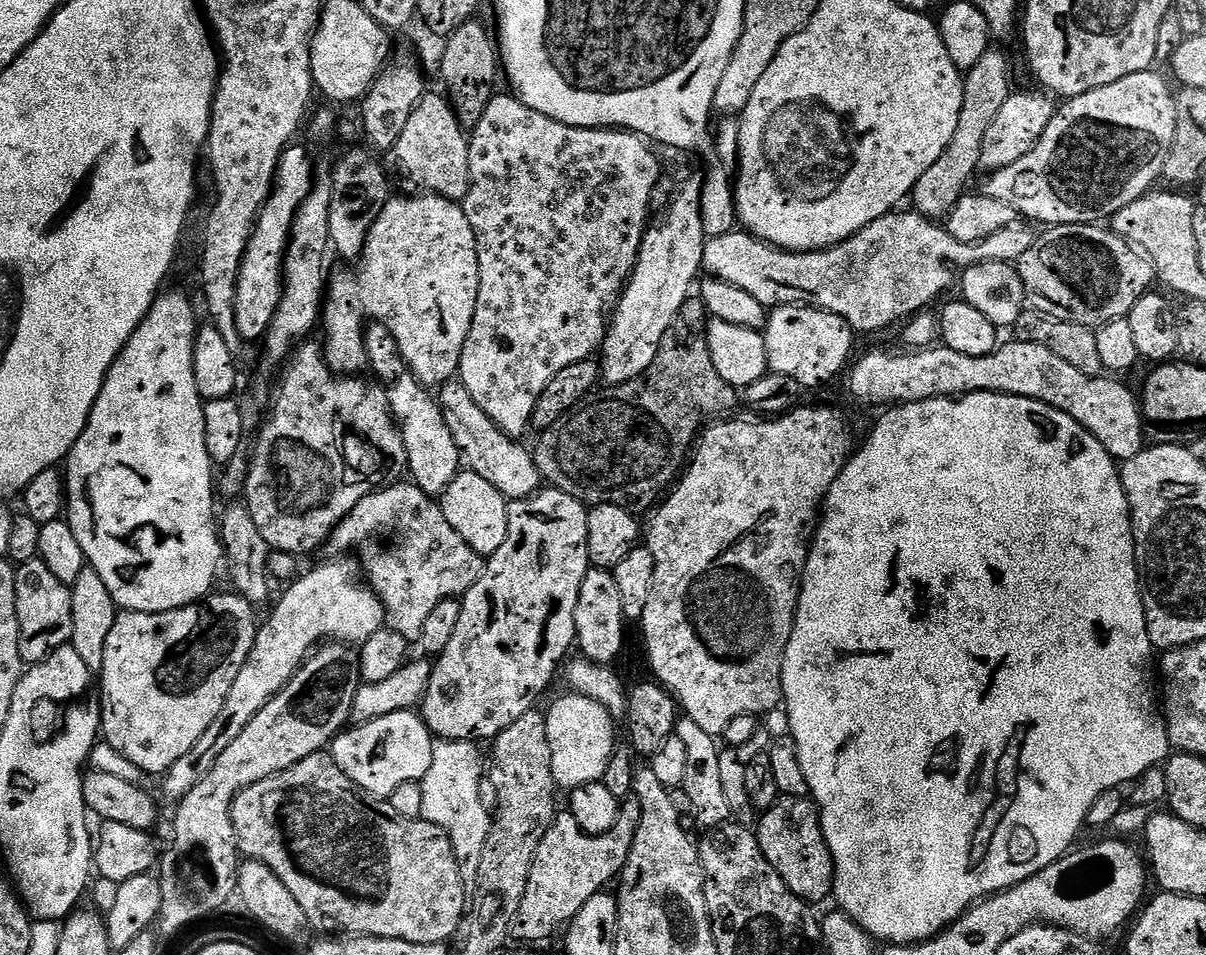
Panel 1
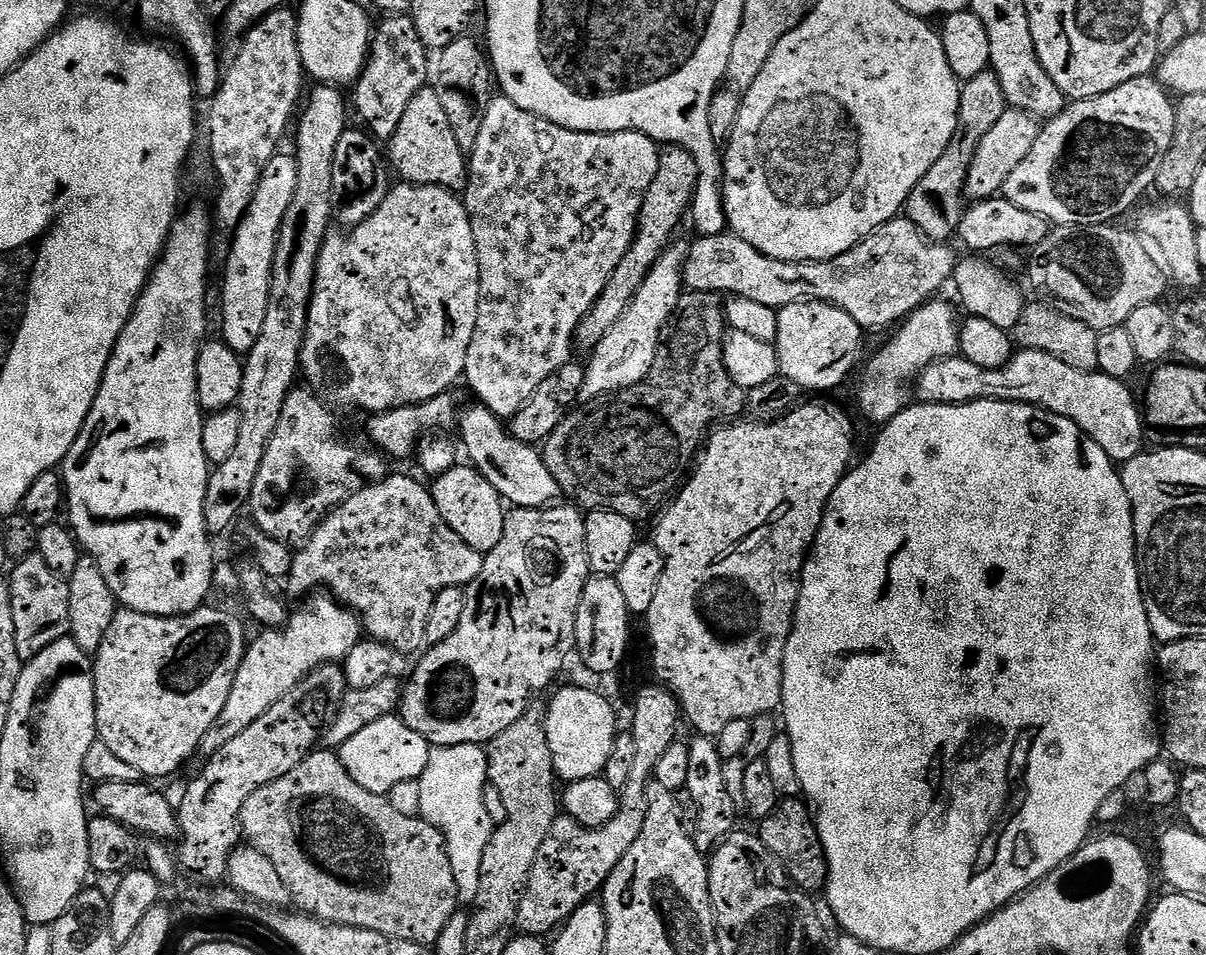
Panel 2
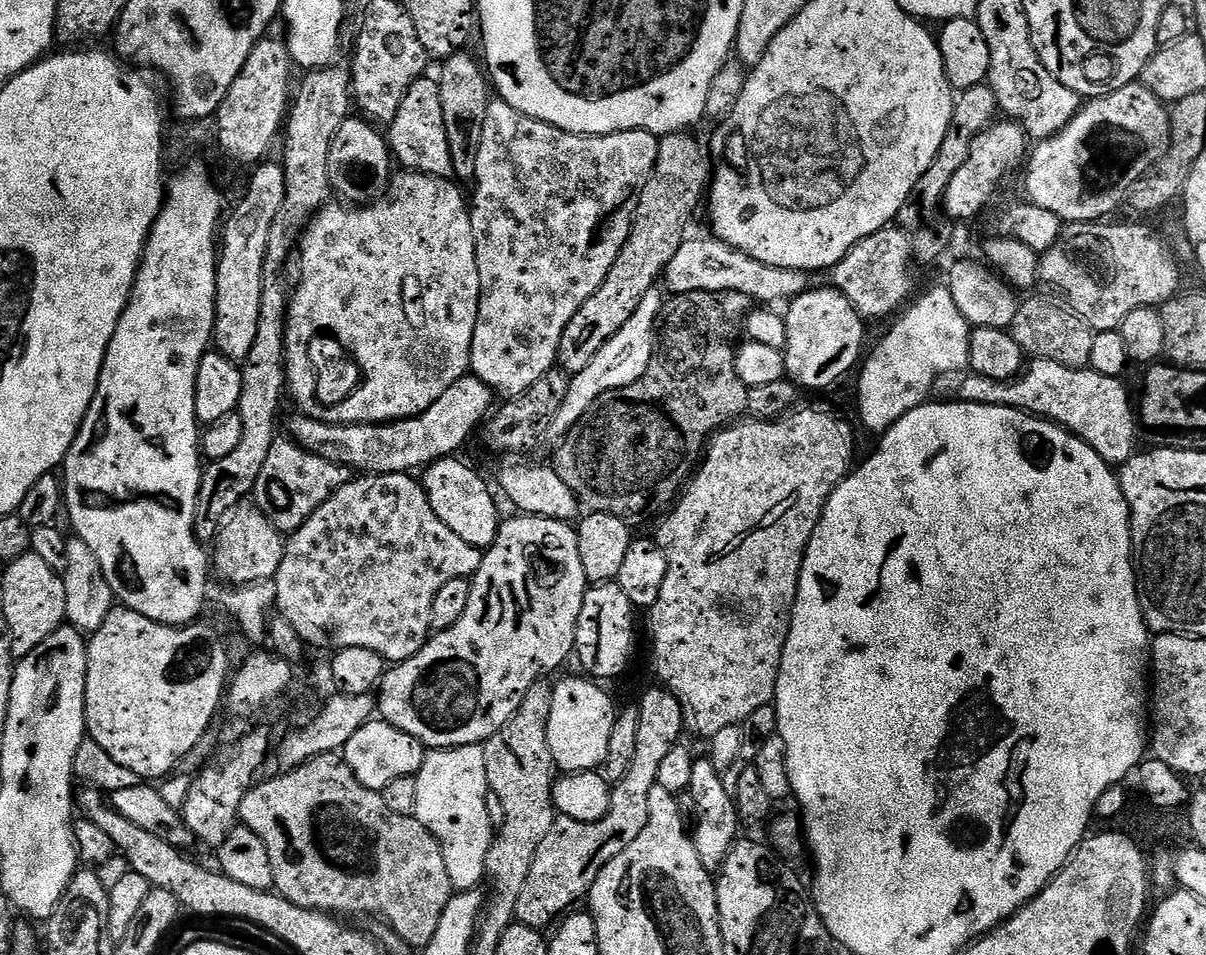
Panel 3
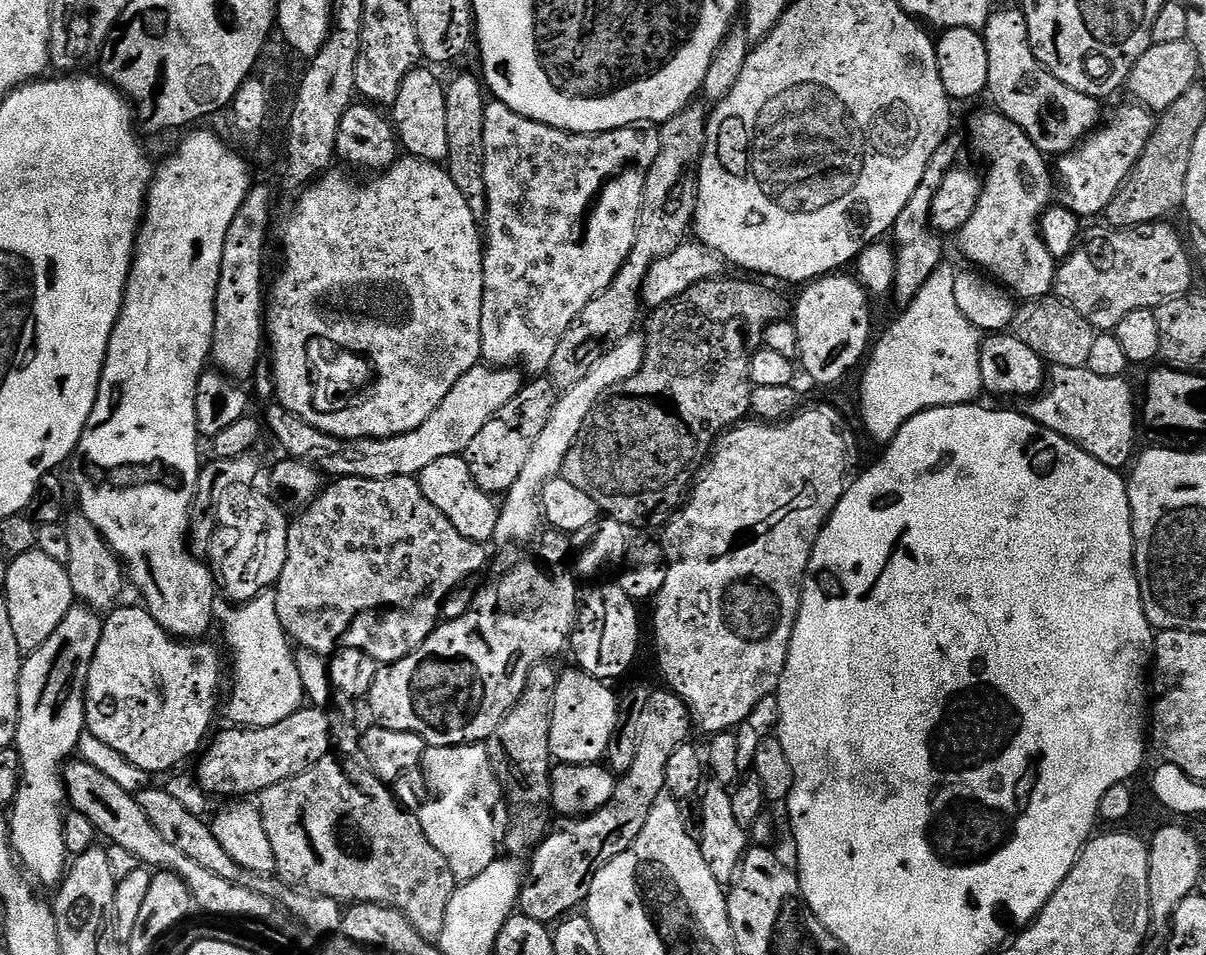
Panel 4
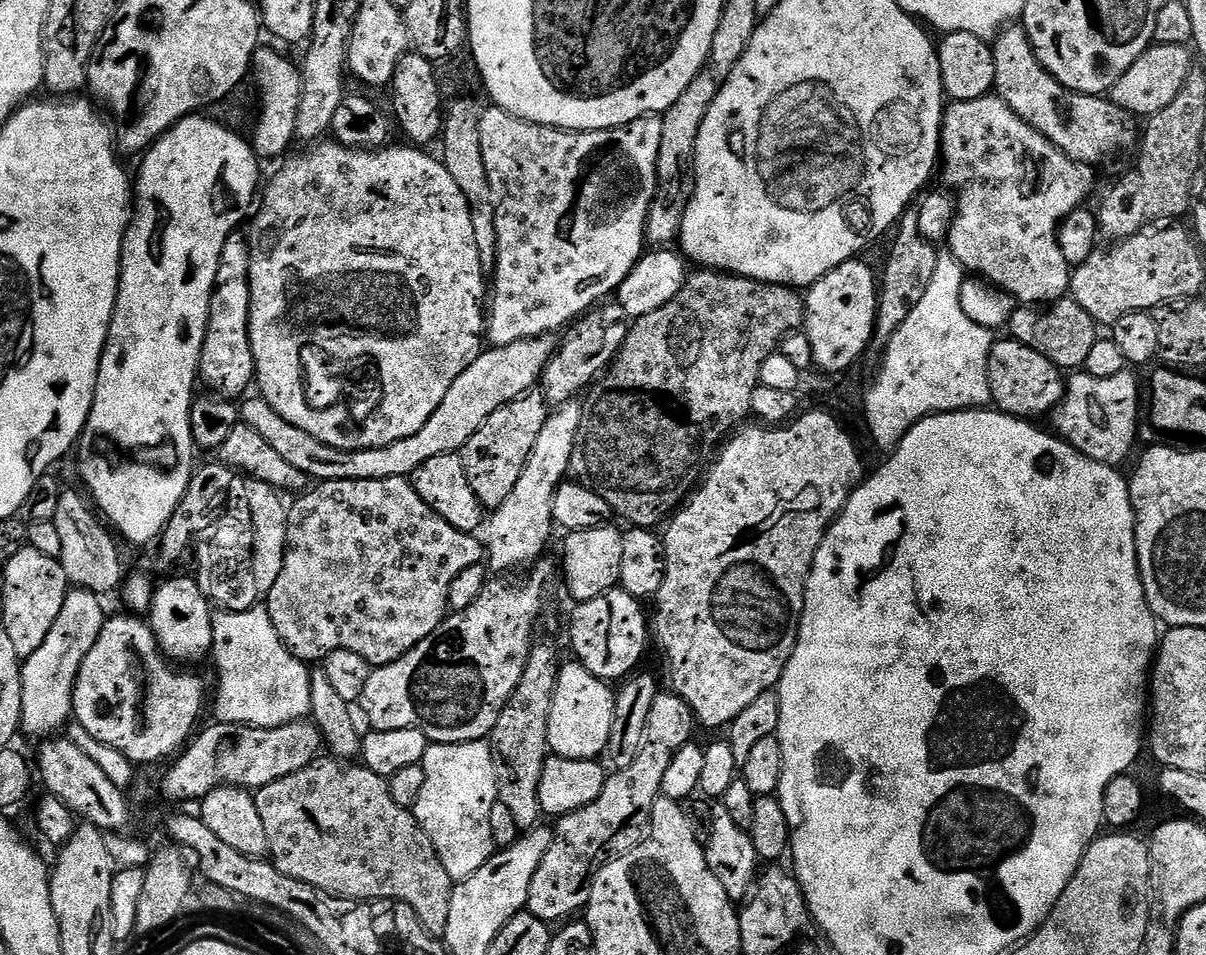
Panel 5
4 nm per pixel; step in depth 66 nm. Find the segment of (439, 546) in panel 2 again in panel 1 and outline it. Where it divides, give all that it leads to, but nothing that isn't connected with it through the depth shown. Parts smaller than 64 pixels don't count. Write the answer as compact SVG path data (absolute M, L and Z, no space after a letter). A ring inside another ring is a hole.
M411 482L390 484L362 498L362 502L338 522L328 537L327 547L333 548L336 554L348 554L351 548L365 547L362 572L366 583L382 602L387 627L409 642L419 641L422 625L438 602L463 597L470 586L478 582L486 563L485 557L466 546L458 530L446 522L439 503ZM383 536L393 536L400 548L368 544Z

